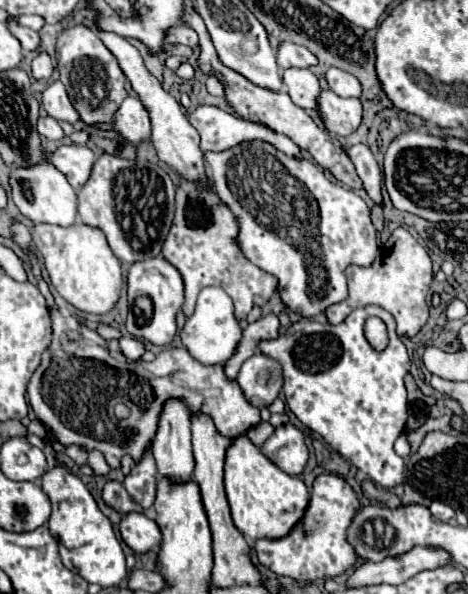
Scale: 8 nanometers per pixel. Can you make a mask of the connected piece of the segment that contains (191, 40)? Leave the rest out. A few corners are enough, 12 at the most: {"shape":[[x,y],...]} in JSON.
{"shape":[[181,22],[169,30],[167,44],[197,48],[197,34]]}

